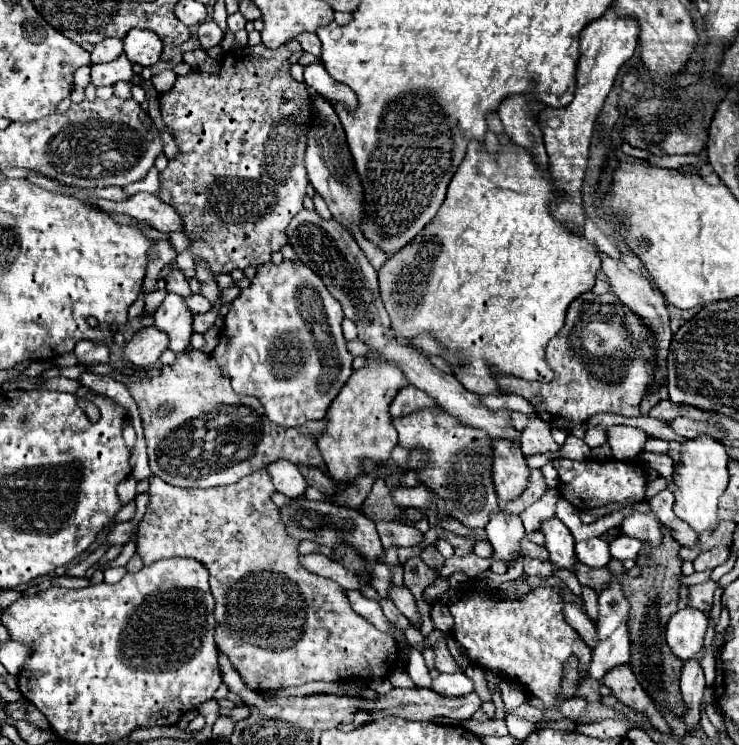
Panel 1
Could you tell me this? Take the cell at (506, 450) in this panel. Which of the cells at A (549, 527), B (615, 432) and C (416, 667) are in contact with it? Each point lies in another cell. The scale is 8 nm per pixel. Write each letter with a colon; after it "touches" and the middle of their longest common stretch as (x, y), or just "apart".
A: apart
B: apart
C: apart

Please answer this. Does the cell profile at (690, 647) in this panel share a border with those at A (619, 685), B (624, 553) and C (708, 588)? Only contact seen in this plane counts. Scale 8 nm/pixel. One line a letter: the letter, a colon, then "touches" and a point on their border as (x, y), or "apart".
A: apart
B: apart
C: touches (698, 610)

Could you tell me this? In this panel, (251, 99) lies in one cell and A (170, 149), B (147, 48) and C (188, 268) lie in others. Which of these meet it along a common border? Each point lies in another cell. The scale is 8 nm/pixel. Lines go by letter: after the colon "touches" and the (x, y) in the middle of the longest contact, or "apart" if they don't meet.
A: touches (178, 148)
B: apart
C: touches (192, 254)

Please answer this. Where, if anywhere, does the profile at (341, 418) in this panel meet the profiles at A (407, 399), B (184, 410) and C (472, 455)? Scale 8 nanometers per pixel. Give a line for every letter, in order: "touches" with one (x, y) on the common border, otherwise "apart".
A: touches (394, 398)
B: touches (318, 447)
C: touches (395, 429)

